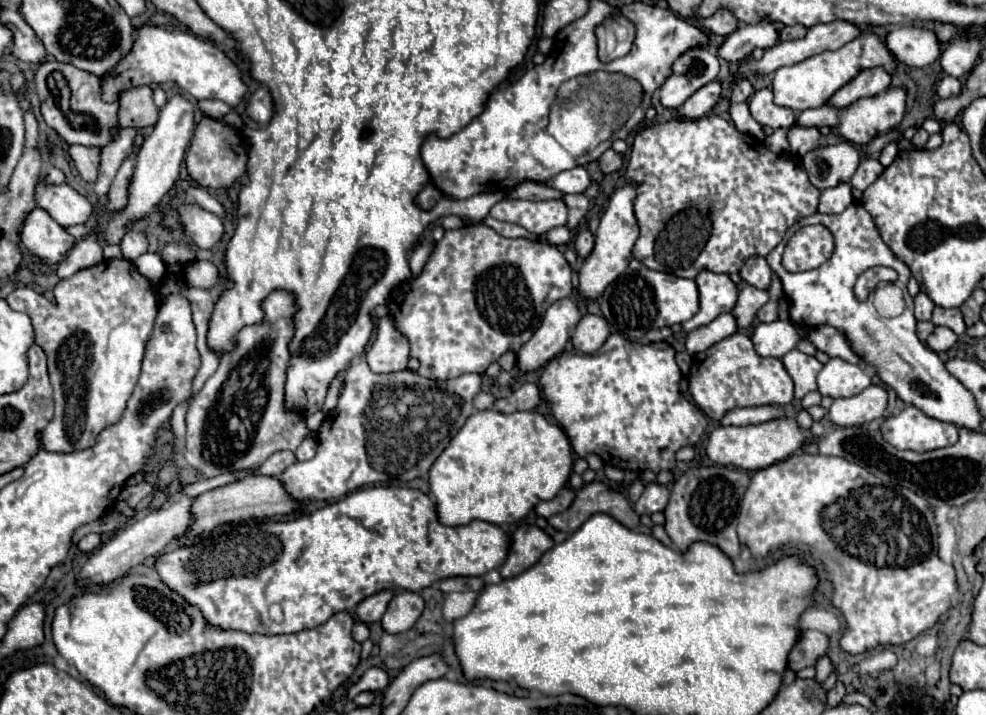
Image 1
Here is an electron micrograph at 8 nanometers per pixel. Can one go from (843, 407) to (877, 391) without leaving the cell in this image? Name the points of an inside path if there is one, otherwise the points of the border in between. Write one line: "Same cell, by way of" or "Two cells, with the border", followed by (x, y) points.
Same cell, by way of (846, 403)

